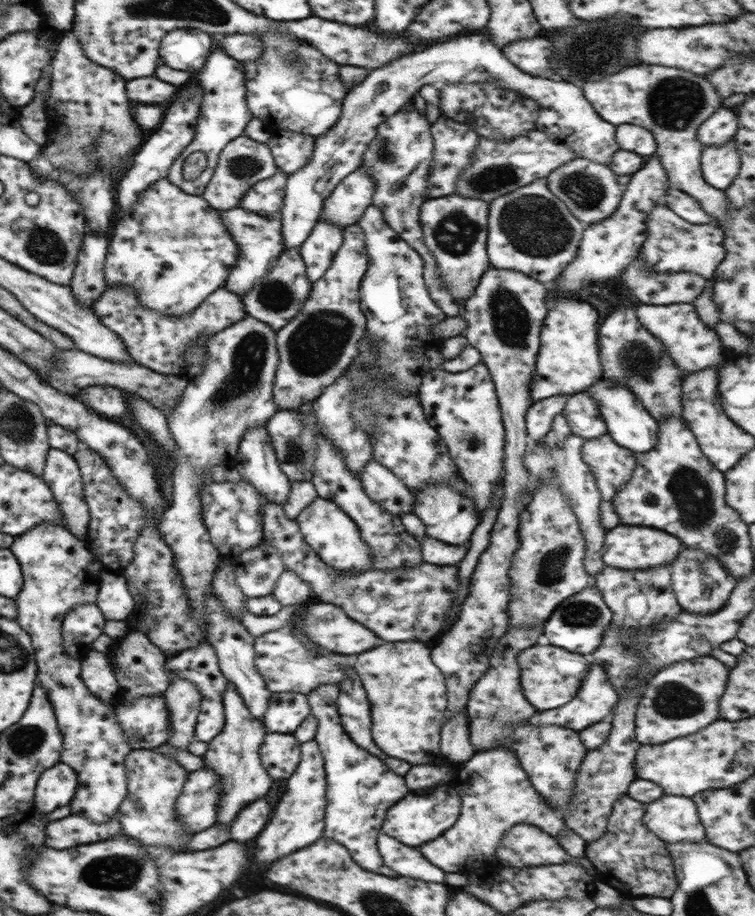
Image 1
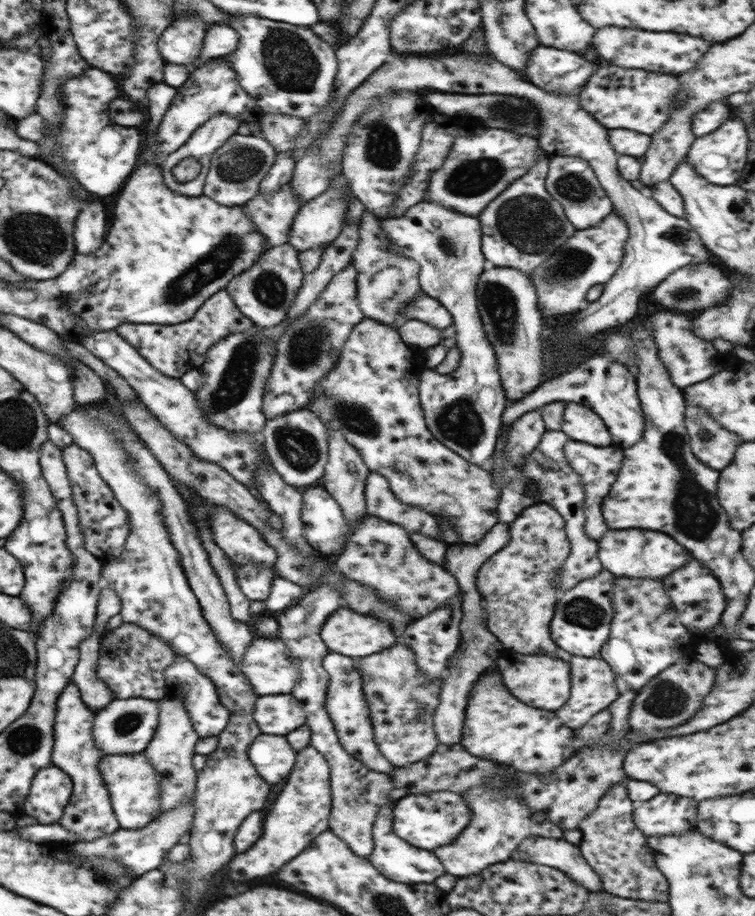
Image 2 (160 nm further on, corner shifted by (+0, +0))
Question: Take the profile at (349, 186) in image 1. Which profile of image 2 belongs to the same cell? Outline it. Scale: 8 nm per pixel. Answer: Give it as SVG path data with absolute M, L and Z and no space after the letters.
M328 188L318 198L304 203L292 223L288 244L299 253L332 242L341 232L345 210L352 194L345 188Z

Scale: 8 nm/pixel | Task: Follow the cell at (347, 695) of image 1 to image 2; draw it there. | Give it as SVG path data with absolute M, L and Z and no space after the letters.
M328 653L323 658L323 667L330 678L325 698L325 706L334 725L337 737L344 750L354 758L359 759L370 770L387 774L397 769L384 758L375 743L373 724L370 718L361 674L355 668L355 661L350 656L338 653Z

